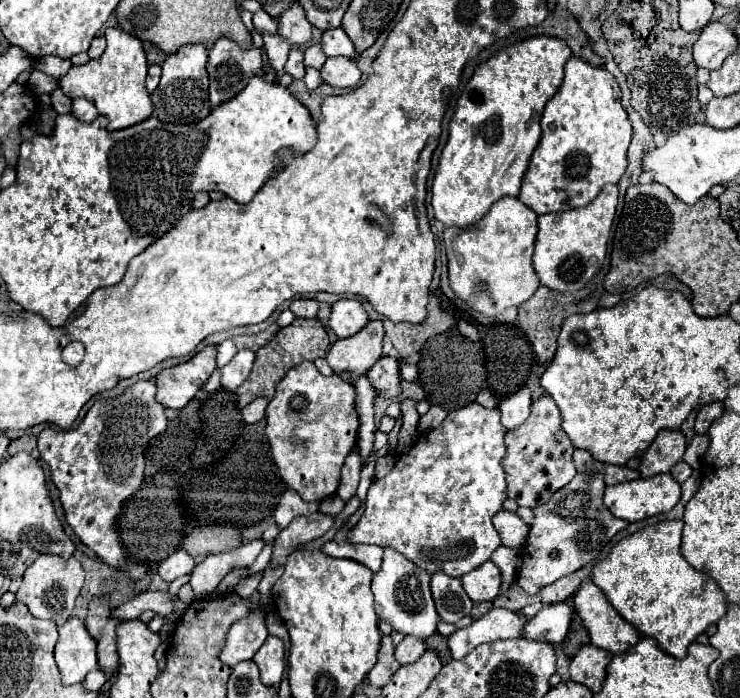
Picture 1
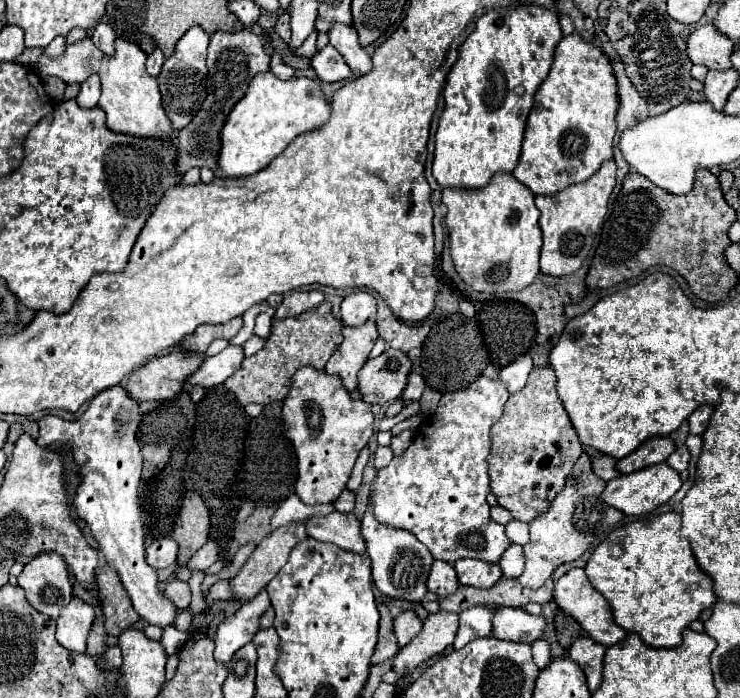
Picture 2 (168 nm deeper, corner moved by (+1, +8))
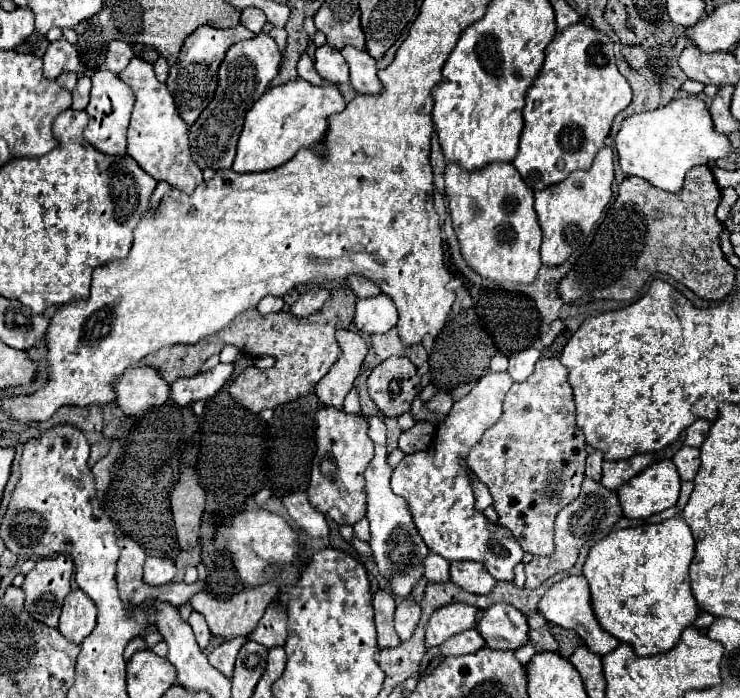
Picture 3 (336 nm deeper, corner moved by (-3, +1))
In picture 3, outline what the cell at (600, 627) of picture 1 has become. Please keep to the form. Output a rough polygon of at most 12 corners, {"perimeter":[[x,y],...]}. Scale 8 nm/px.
{"perimeter":[[583,576],[555,582],[537,612],[551,624],[573,628],[595,654],[619,640],[603,632],[591,610]]}

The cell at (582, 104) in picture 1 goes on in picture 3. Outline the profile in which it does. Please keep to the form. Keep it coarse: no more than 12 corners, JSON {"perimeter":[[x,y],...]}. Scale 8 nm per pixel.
{"perimeter":[[555,32],[513,162],[541,190],[587,170],[631,102],[613,40]]}

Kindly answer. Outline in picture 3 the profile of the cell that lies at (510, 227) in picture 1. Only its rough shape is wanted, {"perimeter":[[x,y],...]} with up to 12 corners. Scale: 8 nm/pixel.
{"perimeter":[[513,164],[445,168],[461,254],[535,280],[541,228]]}

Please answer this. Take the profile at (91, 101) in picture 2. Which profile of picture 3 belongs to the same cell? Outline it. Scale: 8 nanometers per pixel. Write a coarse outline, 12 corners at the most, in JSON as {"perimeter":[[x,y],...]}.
{"perimeter":[[97,70],[83,138],[99,152],[127,154],[135,94]]}

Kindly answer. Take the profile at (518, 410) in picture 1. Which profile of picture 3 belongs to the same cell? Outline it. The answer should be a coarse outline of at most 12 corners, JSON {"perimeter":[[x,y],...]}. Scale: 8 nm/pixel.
{"perimeter":[[537,348],[509,356],[509,376],[523,382],[541,358]]}

